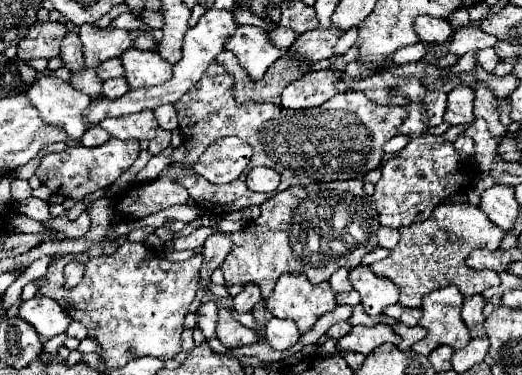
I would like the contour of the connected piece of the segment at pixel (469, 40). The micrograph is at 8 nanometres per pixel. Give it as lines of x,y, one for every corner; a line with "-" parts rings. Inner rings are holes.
463,27
459,31
455,31
451,43
449,43
449,51
457,57
461,57
463,53
467,51
479,51
479,49
485,49
494,47
497,43
497,38
487,33
481,33
477,27

